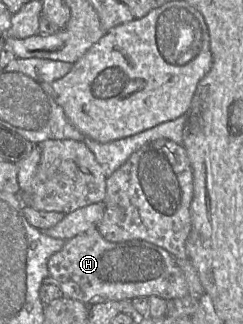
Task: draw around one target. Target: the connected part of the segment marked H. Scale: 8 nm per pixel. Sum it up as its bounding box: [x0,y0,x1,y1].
[48,227,190,305]

